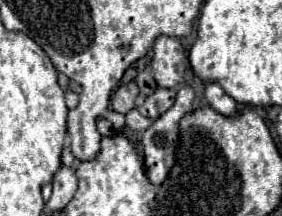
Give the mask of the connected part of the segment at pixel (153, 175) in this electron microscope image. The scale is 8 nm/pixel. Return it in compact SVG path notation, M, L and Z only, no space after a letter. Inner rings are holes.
M191 86L179 88L173 108L169 108L153 122L151 128L143 132L143 164L149 182L155 186L159 186L167 178L175 162L175 146L179 140L177 122L185 116L185 112L193 110L193 98L195 94Z

